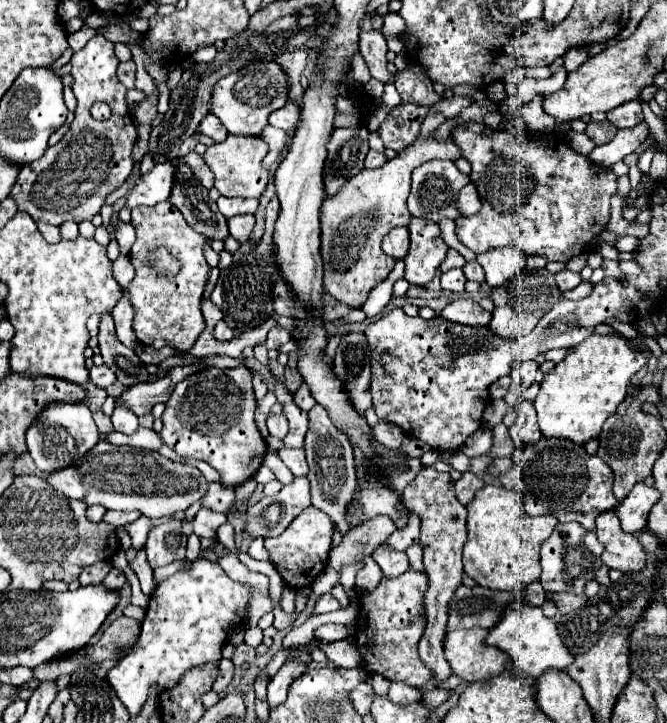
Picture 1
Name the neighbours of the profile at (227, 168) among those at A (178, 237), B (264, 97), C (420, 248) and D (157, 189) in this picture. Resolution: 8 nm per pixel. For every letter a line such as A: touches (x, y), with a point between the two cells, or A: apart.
A: apart
B: touches (243, 135)
C: apart
D: apart

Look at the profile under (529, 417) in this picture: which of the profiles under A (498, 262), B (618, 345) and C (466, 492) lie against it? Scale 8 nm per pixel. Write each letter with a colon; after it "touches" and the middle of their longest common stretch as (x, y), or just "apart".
A: apart
B: touches (536, 419)
C: apart

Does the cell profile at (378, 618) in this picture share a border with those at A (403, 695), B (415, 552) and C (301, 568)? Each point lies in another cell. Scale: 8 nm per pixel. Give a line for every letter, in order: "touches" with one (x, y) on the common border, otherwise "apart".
A: touches (405, 683)
B: touches (416, 570)
C: apart

